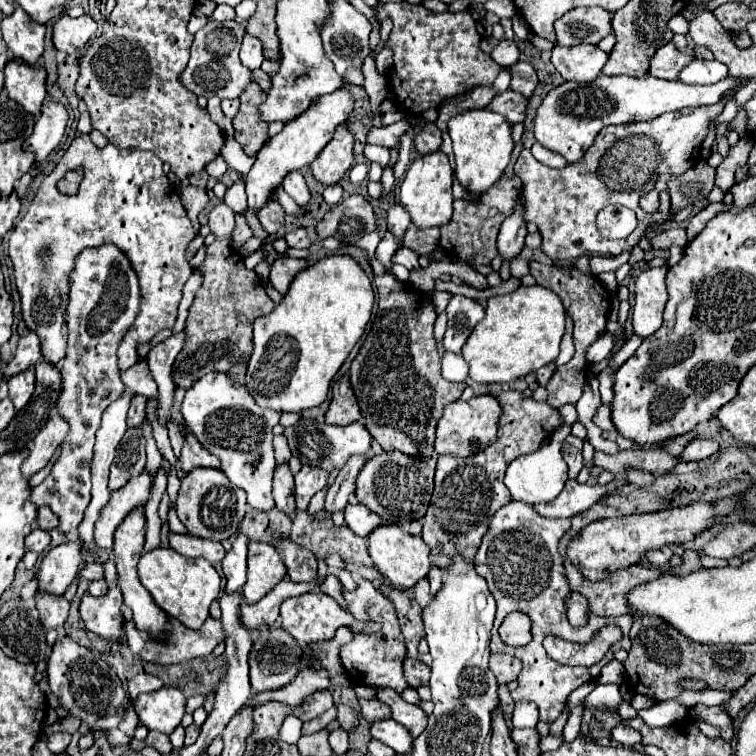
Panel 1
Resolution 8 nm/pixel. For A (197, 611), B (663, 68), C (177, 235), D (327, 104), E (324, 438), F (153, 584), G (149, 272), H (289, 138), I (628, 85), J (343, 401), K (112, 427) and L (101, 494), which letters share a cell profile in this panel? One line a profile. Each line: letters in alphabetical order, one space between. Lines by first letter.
A F
B
C G
D H
E
I
J
K L

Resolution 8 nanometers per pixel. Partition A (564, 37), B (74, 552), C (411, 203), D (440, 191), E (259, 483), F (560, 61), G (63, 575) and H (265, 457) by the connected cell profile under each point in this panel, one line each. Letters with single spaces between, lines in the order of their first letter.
A
B G
C D
E H
F

